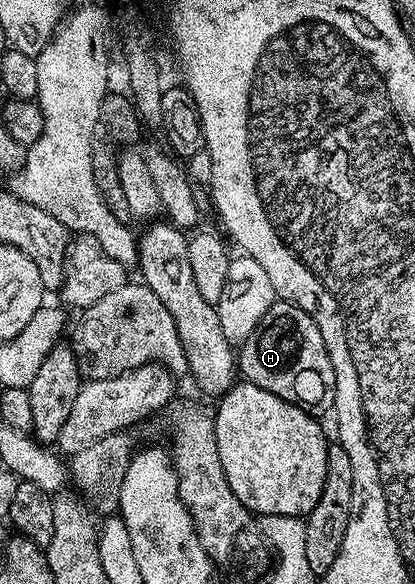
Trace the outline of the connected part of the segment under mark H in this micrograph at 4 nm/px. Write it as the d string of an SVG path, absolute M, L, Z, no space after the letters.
M277 301L270 305L270 309L266 313L266 317L262 317L262 321L258 321L258 325L254 329L254 333L250 333L250 337L239 348L238 351L238 371L247 382L258 385L262 389L266 389L270 393L274 393L278 397L282 397L287 403L292 403L295 407L300 407L303 411L313 417L321 417L333 410L336 406L336 378L334 377L334 365L330 361L330 353L326 353L326 341L322 341L322 333L318 329L318 325L313 319L305 313L298 305L293 303L285 303Z

